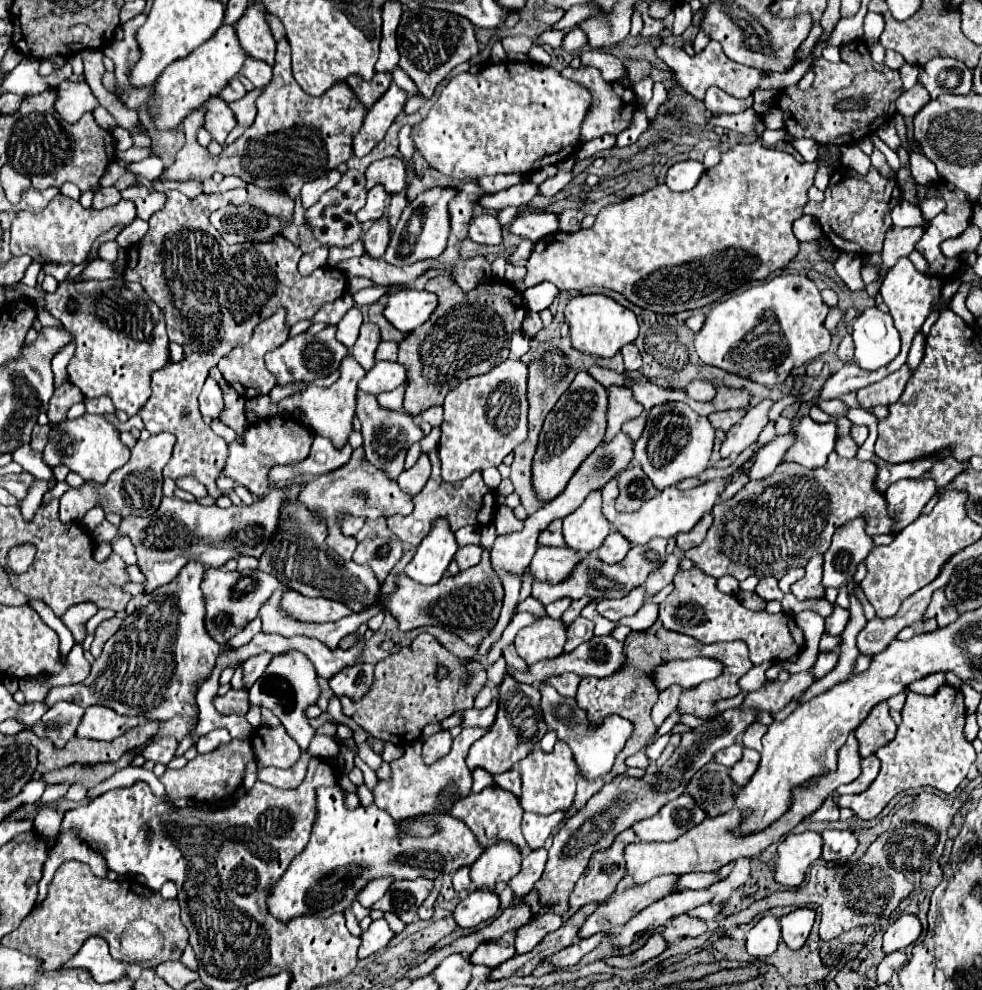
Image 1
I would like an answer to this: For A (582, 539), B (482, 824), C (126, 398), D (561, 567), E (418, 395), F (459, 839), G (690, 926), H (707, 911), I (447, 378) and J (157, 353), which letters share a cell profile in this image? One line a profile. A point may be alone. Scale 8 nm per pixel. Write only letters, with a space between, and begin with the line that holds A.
A
B
C J
D
E I
F
G
H

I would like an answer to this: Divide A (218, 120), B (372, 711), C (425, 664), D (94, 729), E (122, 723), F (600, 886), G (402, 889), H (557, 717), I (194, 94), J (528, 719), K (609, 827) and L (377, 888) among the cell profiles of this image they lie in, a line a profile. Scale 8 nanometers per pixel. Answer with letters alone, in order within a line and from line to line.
A
B C
D E
F
G
H
I
J
K
L

